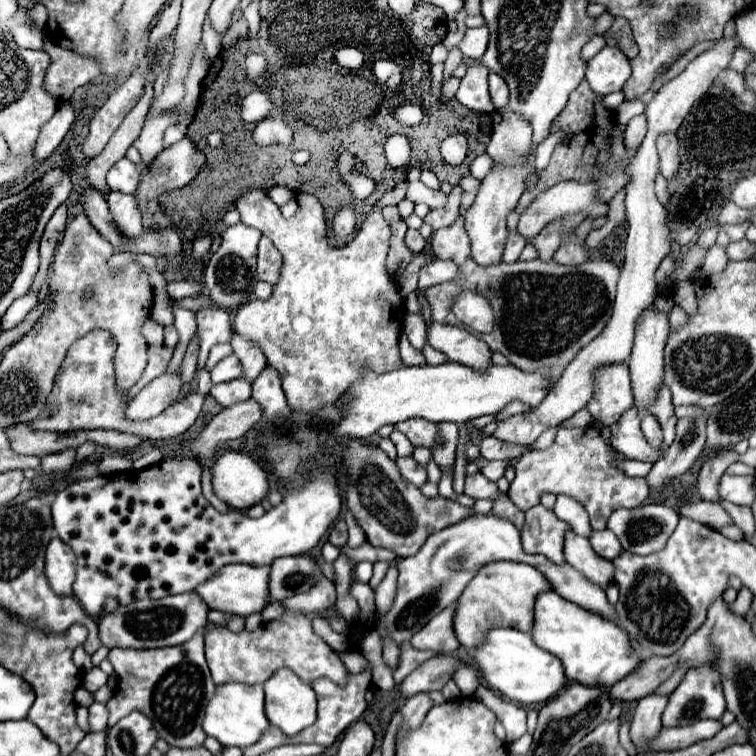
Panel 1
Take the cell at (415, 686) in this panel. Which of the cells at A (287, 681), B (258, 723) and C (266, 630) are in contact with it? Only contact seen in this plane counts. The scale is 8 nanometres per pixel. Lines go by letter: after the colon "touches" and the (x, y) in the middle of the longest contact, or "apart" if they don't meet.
A: apart
B: apart
C: apart

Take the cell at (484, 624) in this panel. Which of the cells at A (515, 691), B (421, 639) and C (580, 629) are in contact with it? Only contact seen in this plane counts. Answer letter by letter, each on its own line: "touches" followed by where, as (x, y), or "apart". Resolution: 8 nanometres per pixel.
A: touches (496, 628)
B: touches (453, 625)
C: touches (534, 606)

